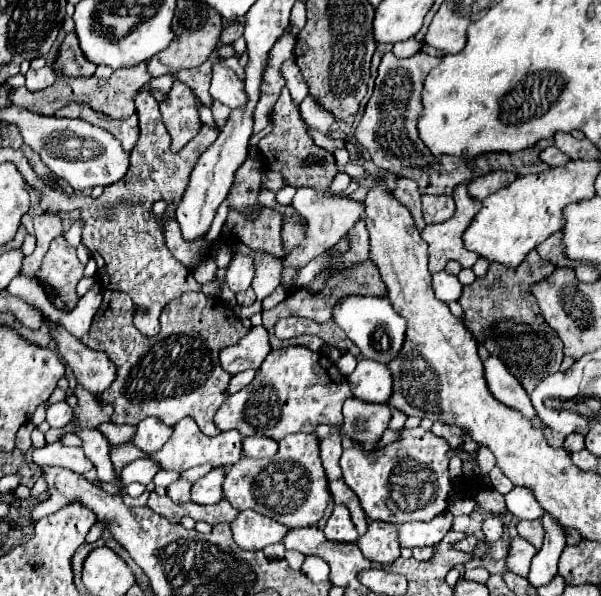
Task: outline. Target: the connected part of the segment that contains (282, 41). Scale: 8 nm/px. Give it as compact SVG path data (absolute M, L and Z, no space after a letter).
M292 34L282 36L271 49L265 70L270 70L270 72L272 72L272 70L280 70L285 60L295 57L295 46L296 37Z

